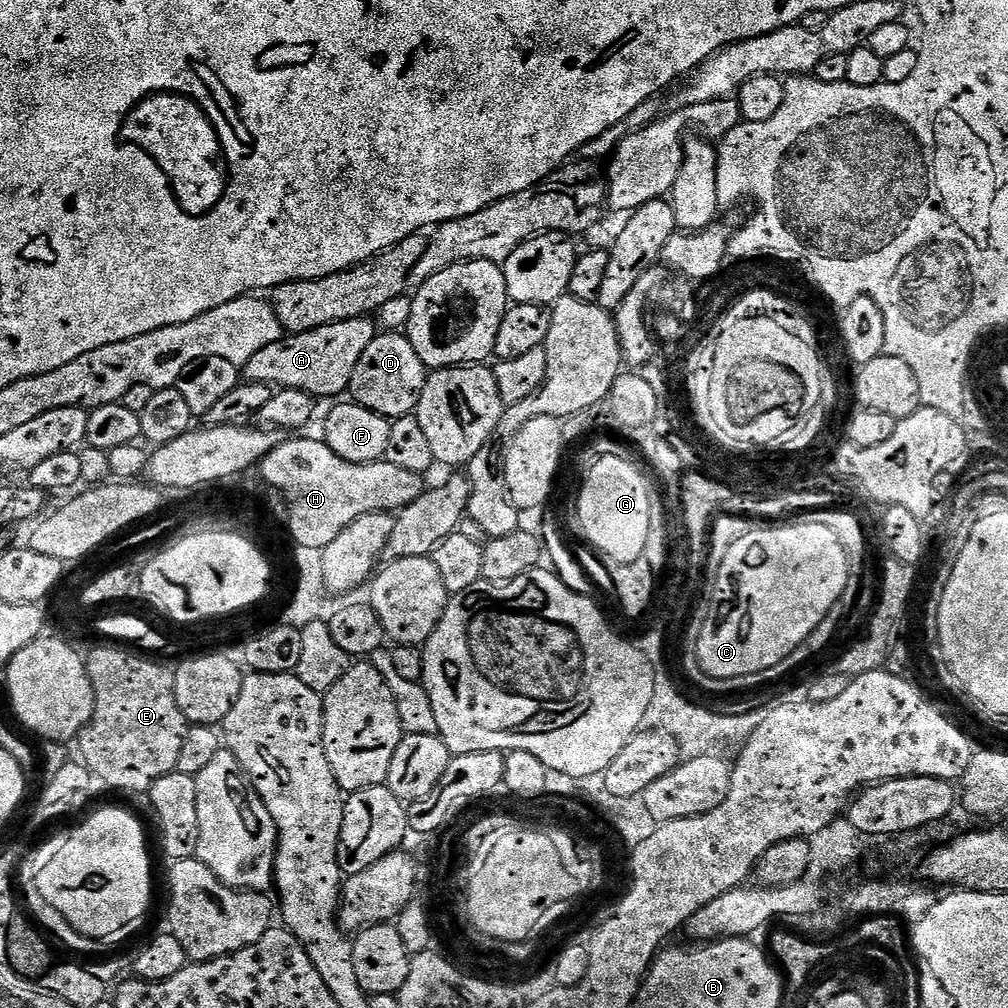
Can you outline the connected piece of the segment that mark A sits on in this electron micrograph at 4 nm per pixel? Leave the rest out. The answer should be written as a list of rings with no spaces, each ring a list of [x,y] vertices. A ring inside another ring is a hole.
[[[366,316],[288,334],[283,340],[258,350],[258,354],[243,365],[242,372],[254,382],[266,382],[277,389],[293,388],[315,398],[340,396],[343,392],[345,395],[351,389],[358,361],[362,354],[366,354],[366,346],[370,346],[377,335],[377,321]]]

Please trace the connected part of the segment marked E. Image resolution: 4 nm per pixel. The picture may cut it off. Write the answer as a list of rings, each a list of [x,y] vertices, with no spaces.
[[[124,646],[104,647],[108,648],[96,648],[86,656],[88,677],[94,694],[94,710],[78,737],[79,759],[99,783],[101,780],[124,792],[147,793],[158,778],[176,771],[178,753],[182,751],[182,738],[186,738],[186,730],[190,727],[176,701],[176,677],[171,667],[163,668],[156,661],[159,659],[137,654]]]

